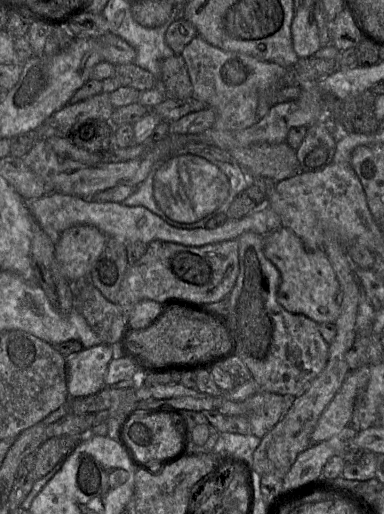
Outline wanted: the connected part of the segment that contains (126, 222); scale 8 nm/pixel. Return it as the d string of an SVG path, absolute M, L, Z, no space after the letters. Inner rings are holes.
M57 192L48 193L40 198L28 201L28 207L44 231L46 229L53 229L55 232L61 234L66 229L75 225L90 225L99 229L107 237L117 237L125 242L141 241L145 244L149 244L152 241L164 241L184 246L201 247L228 240L237 240L245 232L254 232L261 236L266 236L282 227L280 217L268 205L252 211L241 219L227 219L218 228L207 229L204 227L193 230L173 227L159 216L141 206L129 207L122 203L97 202L92 199L82 199Z

